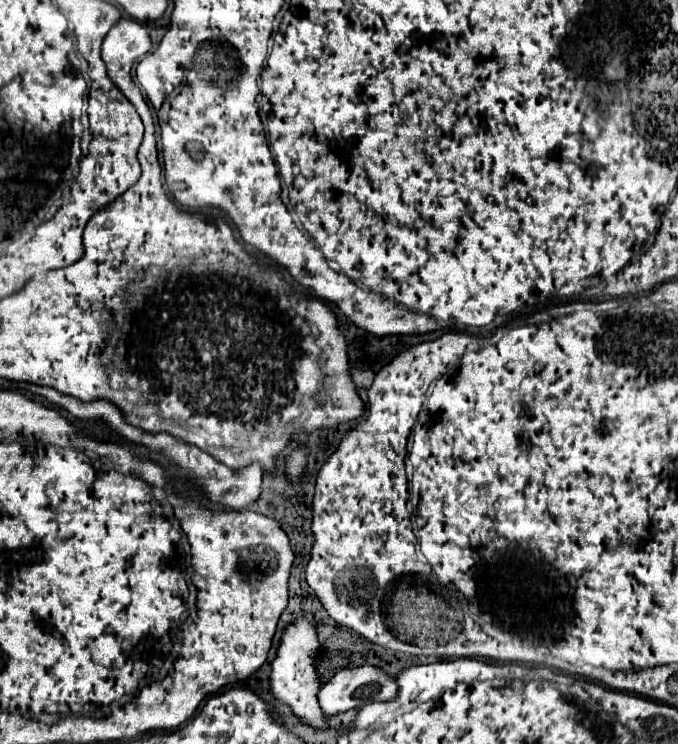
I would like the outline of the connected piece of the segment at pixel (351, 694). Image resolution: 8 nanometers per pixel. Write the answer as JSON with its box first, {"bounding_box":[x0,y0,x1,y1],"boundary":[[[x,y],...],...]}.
{"bounding_box":[319,664,397,716],"boundary":[[[365,664],[357,668],[343,668],[339,670],[319,692],[319,704],[325,716],[333,716],[337,712],[345,712],[351,708],[361,708],[369,702],[389,702],[397,696],[397,682],[395,676],[385,672],[383,668]]]}

